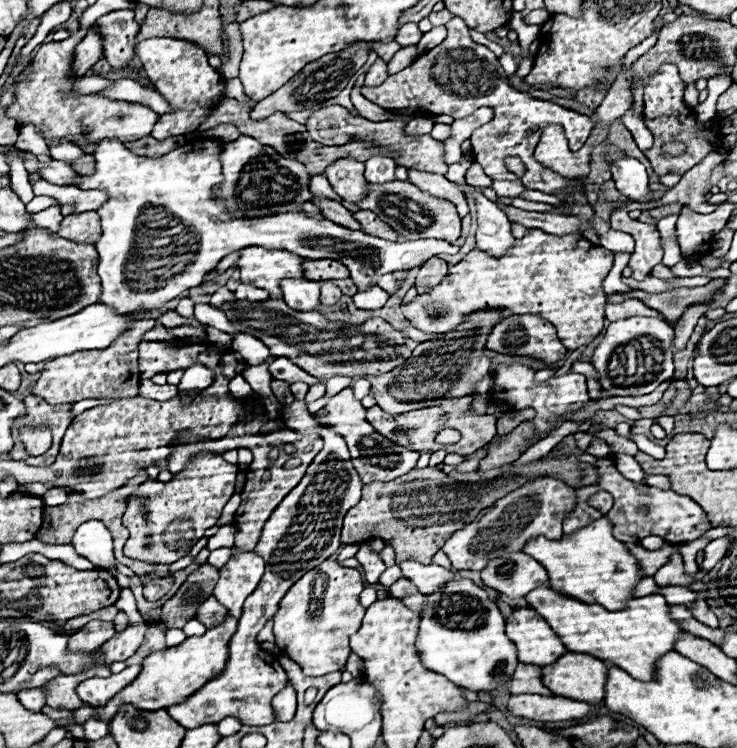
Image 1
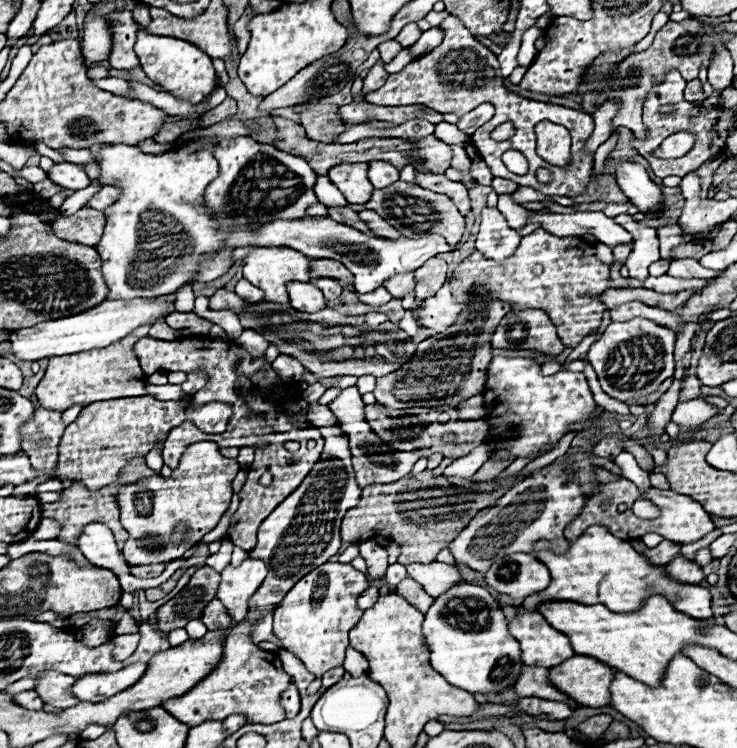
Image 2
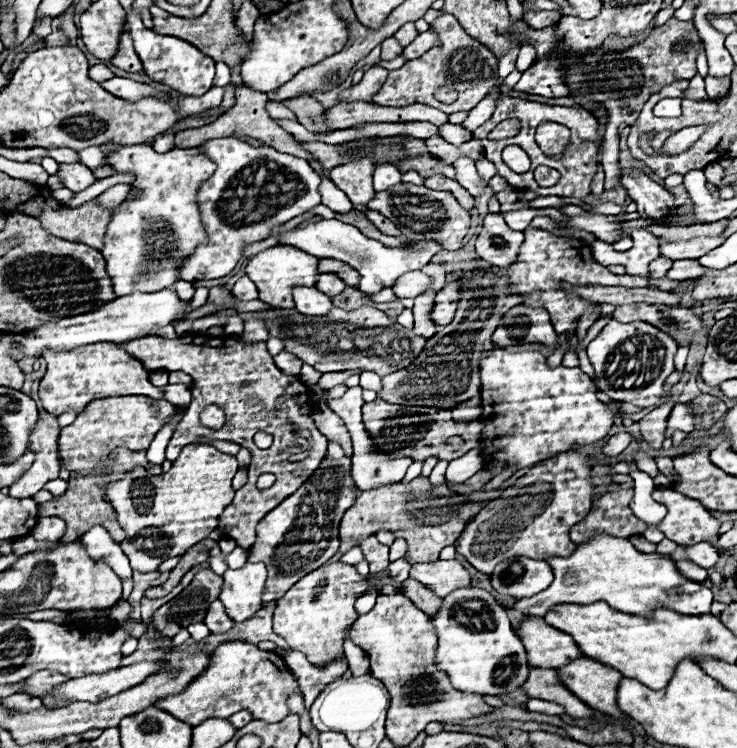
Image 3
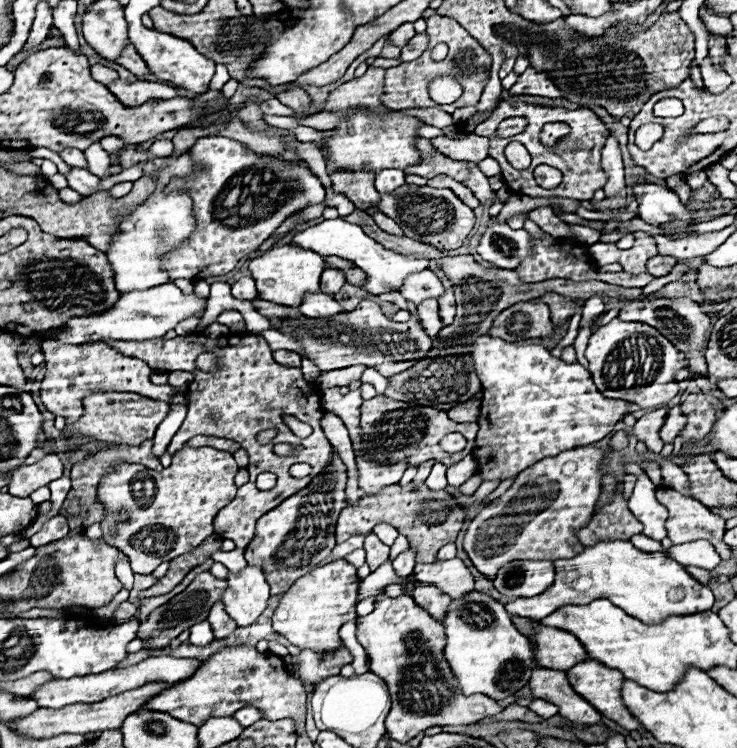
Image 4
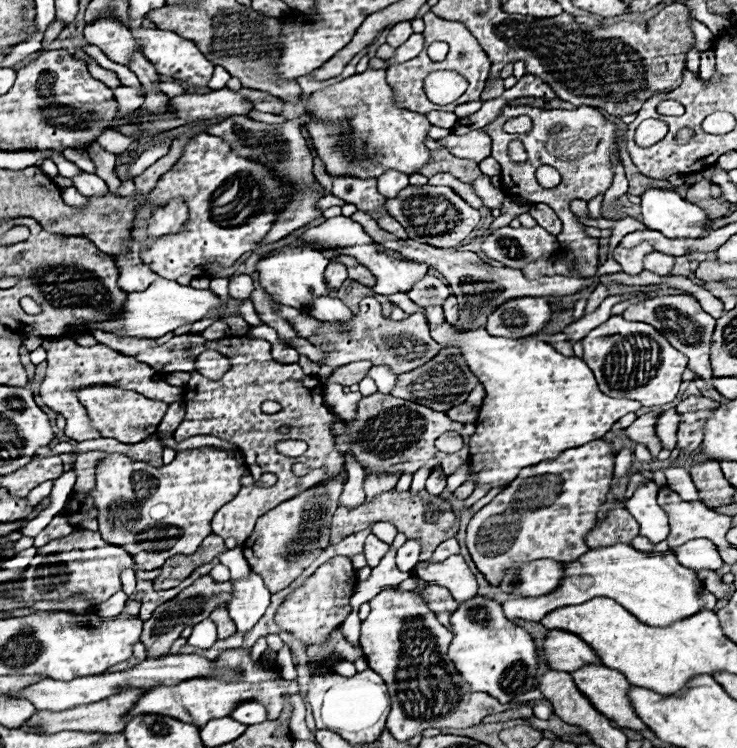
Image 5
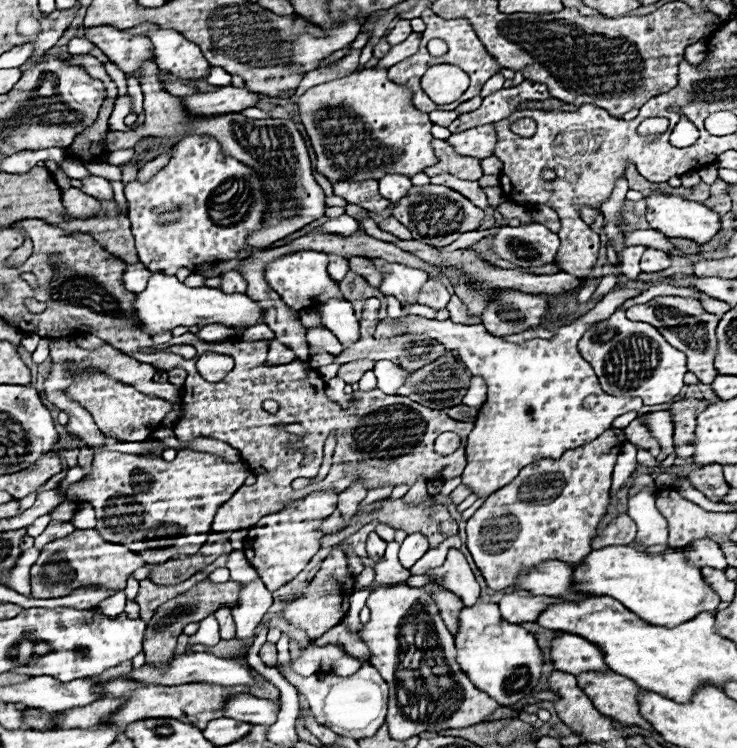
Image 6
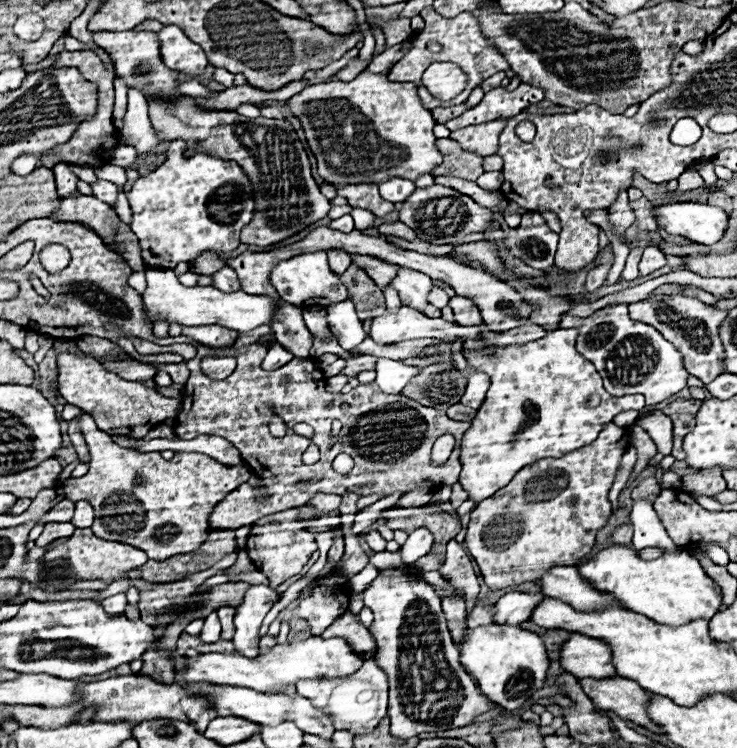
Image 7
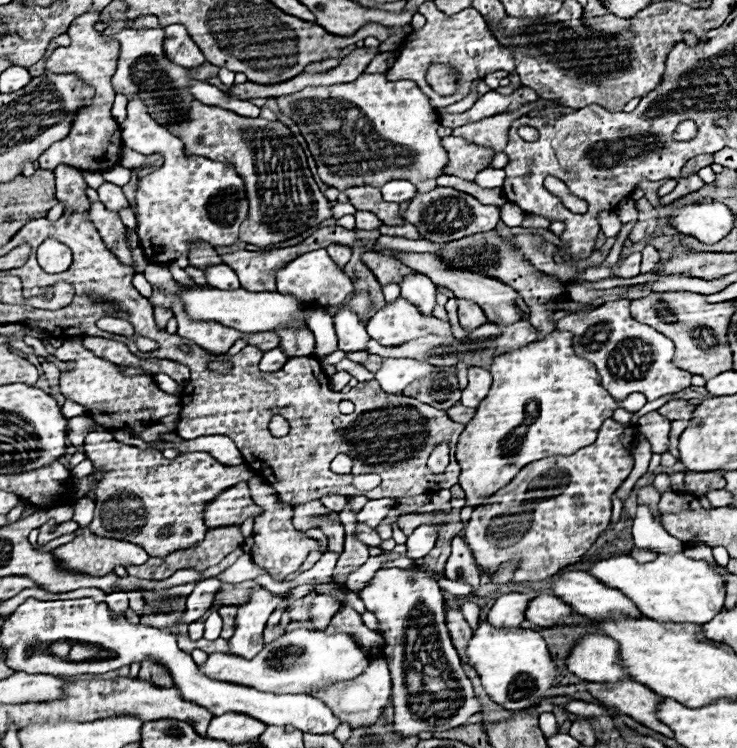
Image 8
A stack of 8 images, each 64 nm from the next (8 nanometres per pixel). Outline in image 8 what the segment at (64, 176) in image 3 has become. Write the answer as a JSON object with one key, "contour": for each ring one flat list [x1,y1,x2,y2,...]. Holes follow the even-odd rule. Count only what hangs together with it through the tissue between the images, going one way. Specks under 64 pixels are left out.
{"contour":[[104,182,102,186,96,188,96,192,100,196,100,202,104,202,108,206,108,210,112,210,112,212,120,212,122,208,128,206,128,200,126,200,122,188,116,186,116,184]]}

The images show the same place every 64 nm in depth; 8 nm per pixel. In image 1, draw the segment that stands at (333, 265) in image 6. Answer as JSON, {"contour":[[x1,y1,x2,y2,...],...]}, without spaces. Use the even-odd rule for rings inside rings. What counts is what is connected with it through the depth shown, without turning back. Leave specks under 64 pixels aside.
{"contour":[[322,282,320,304,324,304,324,306,334,306,334,304,338,304,340,296,342,296,342,292,340,292,340,288,338,288,336,284,332,284,332,282]]}

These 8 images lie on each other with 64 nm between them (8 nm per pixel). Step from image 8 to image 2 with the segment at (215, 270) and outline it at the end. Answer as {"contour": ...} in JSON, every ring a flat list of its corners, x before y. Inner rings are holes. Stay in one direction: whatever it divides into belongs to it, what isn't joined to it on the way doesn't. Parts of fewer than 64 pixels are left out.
{"contour":[[240,280,238,284,236,284,236,290,234,290,242,300,246,300,246,302,262,302,264,300,264,292,260,290,260,288,256,288,256,286,252,286,250,282,244,282,244,280]]}

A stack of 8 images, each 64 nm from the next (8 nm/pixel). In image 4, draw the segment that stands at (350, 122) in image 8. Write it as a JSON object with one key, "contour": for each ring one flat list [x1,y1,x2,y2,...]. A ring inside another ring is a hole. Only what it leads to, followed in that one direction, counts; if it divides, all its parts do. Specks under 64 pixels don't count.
{"contour":[[370,66,364,76,354,78,334,90,324,106,324,110,334,110,342,114,344,122,334,130,336,136,326,140,328,146,326,160,332,168,342,170,368,170,378,172,384,168,400,168,406,170,408,166,420,162,420,152,414,148,414,140,418,138,416,132,424,124,418,118,406,116,402,112,386,110,380,102,380,94,384,92,384,68]]}

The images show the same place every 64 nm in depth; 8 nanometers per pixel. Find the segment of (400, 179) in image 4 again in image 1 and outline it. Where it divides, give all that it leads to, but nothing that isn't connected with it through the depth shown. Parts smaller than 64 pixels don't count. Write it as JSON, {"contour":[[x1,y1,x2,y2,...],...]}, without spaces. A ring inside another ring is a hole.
{"contour":[[372,156,364,162,366,170,364,170,364,178,368,182,374,184,384,184,384,182,392,182,394,180,394,170,396,164,392,162,392,158,386,156]]}

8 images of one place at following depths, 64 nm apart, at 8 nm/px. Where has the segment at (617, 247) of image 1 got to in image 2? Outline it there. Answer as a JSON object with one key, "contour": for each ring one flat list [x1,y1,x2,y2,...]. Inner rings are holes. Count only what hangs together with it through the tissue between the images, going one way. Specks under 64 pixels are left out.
{"contour":[[574,212,574,214,536,214,528,216,528,222,538,222,540,228,554,236,584,236,594,234,598,242,608,248,632,244,632,236,616,226,614,218,604,216,604,212]]}

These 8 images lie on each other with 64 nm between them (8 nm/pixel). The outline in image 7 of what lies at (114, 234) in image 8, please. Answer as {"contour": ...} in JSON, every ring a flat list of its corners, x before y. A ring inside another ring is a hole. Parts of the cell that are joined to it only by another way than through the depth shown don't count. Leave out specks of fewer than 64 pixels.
{"contour":[[72,194,68,198,62,198,60,208,54,214,56,220,68,220,68,222,88,222,96,234,102,238,112,238,112,230,116,228,116,212,108,204,100,202,94,196,84,194]]}

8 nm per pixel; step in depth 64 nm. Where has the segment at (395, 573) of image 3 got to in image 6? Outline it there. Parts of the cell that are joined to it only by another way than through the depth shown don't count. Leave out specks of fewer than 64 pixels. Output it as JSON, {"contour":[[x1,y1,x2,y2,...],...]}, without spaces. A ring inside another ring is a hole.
{"contour":[[410,534,402,544,400,544,400,564,404,568,412,568,418,558,428,550,428,542,422,534]]}

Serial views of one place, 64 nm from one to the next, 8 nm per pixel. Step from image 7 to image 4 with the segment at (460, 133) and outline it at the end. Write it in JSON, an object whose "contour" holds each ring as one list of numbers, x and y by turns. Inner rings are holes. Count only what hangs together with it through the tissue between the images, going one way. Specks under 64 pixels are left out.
{"contour":[[470,132,462,140,450,140,446,136,438,136,430,140,434,150,440,154,452,158,452,160,470,160,470,162,480,162,488,156,488,138,476,136]]}

